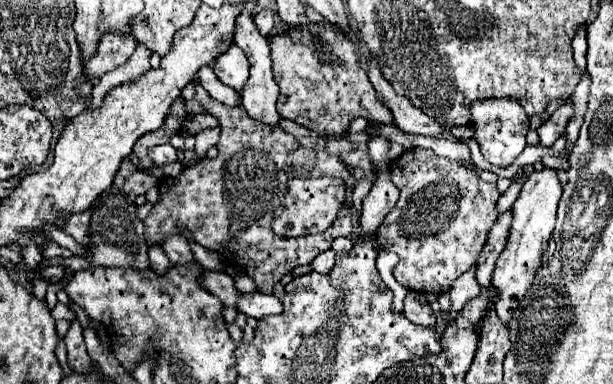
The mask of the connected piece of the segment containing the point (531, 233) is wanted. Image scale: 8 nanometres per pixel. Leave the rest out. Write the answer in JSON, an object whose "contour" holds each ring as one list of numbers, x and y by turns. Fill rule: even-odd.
{"contour":[[543,168,533,172,521,188,519,198,513,204,513,224,505,252,497,258,495,274,493,274,493,288,497,290,497,316,507,326,513,318,513,312,519,308,521,300,533,286,535,274,541,268,541,256,547,252,551,232,555,228,557,218,557,202,561,198,563,184,559,182,555,168]]}

